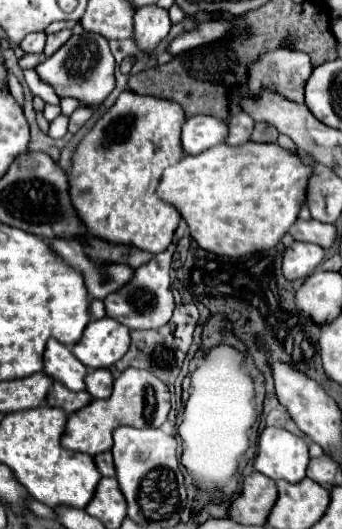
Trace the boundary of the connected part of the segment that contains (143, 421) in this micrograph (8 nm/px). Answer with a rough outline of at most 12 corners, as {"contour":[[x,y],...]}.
{"contour":[[125,369],[109,399],[69,415],[61,445],[97,455],[113,431],[161,427],[169,389],[151,371]]}

